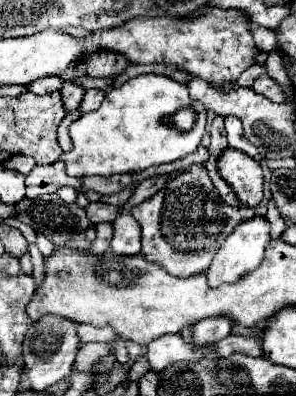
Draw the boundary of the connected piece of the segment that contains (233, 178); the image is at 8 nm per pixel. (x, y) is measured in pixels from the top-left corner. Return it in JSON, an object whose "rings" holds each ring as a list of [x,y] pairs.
{"rings":[[[227,149],[225,155],[221,155],[219,169],[221,169],[221,175],[225,177],[225,181],[237,193],[241,205],[257,207],[261,203],[263,183],[265,183],[263,169],[253,157],[245,155],[237,149]]]}

